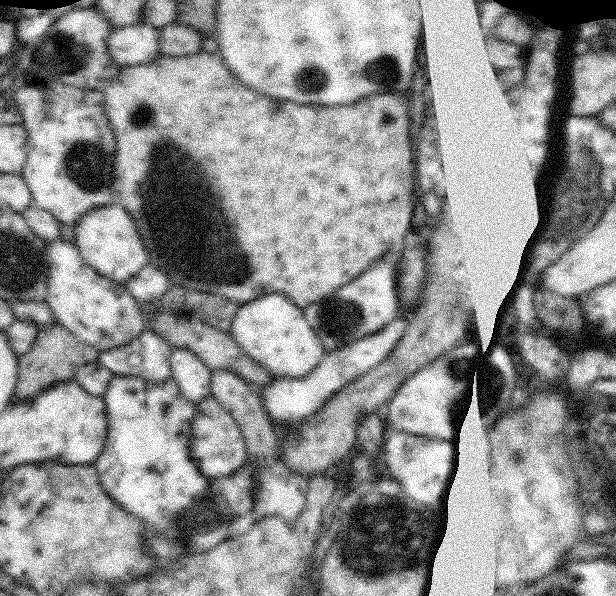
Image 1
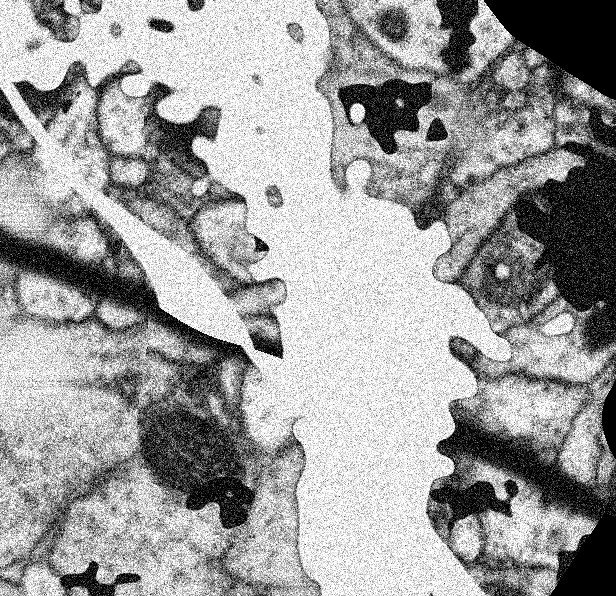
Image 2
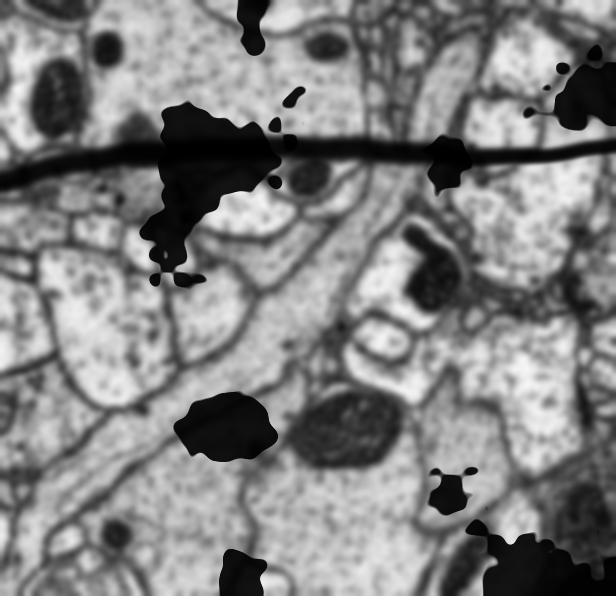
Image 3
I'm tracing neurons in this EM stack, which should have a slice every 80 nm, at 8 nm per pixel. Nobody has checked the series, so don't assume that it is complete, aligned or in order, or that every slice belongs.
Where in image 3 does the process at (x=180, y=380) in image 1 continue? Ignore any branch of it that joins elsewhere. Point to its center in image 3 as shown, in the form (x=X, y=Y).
(x=138, y=245)

